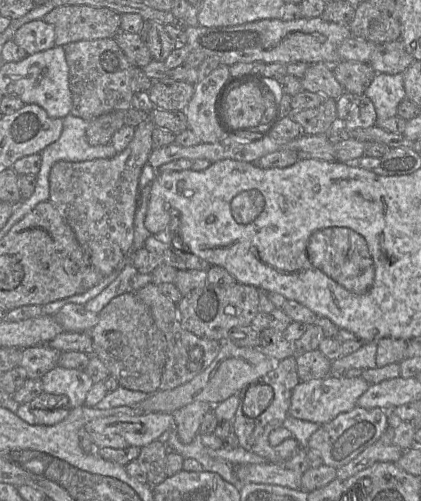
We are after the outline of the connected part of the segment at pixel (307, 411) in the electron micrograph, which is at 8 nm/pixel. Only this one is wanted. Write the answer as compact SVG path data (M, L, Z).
M334 374L305 382L300 381L293 389L288 414L297 419L320 425L328 423L339 414L355 408L358 399L368 389L369 385L362 376L347 378L343 375Z

